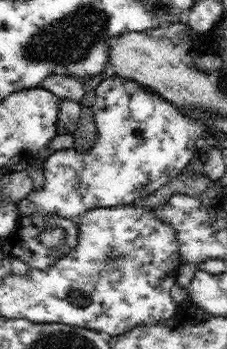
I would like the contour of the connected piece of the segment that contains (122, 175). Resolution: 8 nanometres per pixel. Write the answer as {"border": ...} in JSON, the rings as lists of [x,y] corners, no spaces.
{"border":[[[109,74],[103,76],[102,81],[95,90],[95,101],[91,107],[96,124],[96,139],[94,139],[94,145],[92,145],[92,149],[90,149],[90,151],[76,152],[75,148],[73,147],[69,149],[57,150],[48,156],[42,164],[43,175],[45,179],[43,188],[40,188],[39,190],[34,188],[33,191],[30,192],[24,199],[16,203],[18,204],[18,217],[33,216],[34,214],[56,214],[56,216],[60,216],[62,218],[80,218],[85,211],[94,208],[107,208],[134,204],[139,200],[143,200],[147,195],[158,191],[160,187],[166,185],[173,177],[176,177],[178,174],[180,174],[189,164],[191,164],[191,161],[198,154],[198,150],[196,149],[196,139],[204,137],[204,135],[207,133],[207,129],[210,130],[211,128],[207,127],[207,125],[200,120],[196,120],[192,117],[182,114],[182,112],[178,110],[178,107],[175,104],[172,102],[164,101],[163,99],[159,99],[157,94],[155,102],[150,103],[148,99],[154,99],[154,97],[152,97],[154,94],[156,93],[152,88],[143,86],[134,80],[128,80],[128,78],[123,78],[114,74],[112,77]]]}

